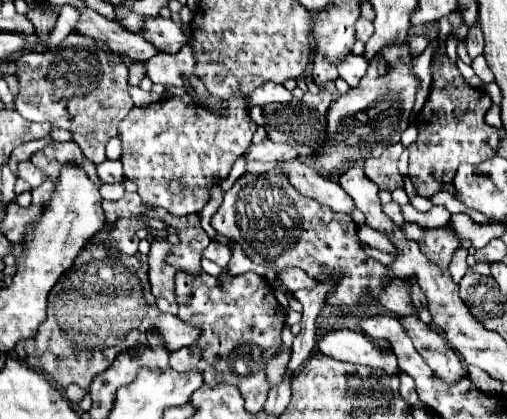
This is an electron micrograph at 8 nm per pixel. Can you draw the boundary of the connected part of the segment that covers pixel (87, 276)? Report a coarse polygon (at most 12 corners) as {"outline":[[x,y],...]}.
{"outline":[[92,242],[16,358],[88,388],[132,332],[196,330],[154,304],[144,254]]}

